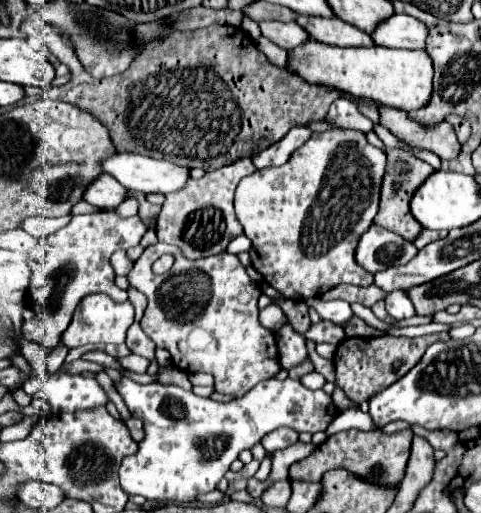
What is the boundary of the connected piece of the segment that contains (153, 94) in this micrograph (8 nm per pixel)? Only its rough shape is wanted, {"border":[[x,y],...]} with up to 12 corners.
{"border":[[230,25],[72,81],[118,153],[224,167],[320,121],[338,91]]}

